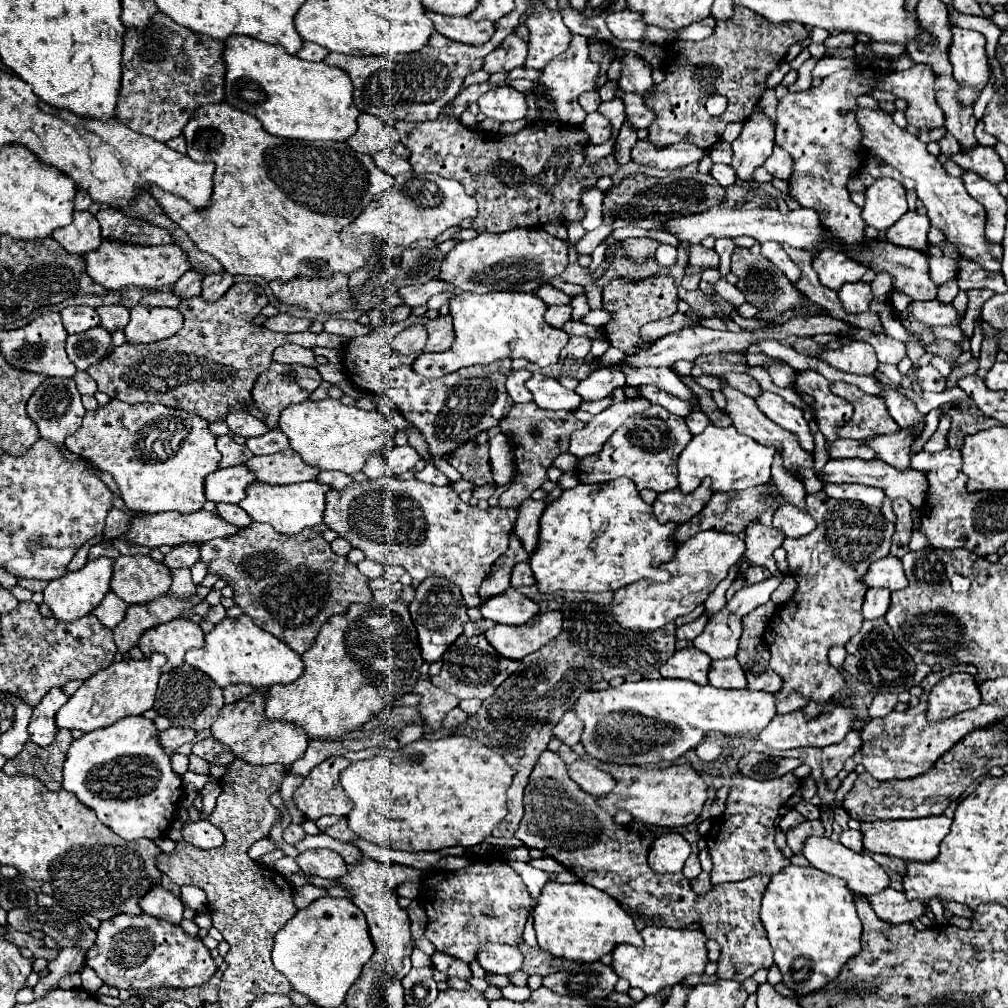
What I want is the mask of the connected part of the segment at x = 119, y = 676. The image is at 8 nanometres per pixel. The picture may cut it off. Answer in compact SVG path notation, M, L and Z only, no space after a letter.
M153 653L144 660L126 658L120 662L112 662L104 670L98 670L94 676L84 680L84 684L58 710L58 714L56 714L58 728L92 732L92 730L110 726L120 718L126 718L132 714L144 714L154 704L156 684L158 684L158 678L162 674L161 669L166 661L167 658L164 654Z

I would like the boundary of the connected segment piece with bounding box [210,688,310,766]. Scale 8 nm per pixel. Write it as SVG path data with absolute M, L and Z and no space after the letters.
M258 688L248 698L242 698L234 704L224 704L224 708L220 710L220 714L214 720L210 730L216 740L226 744L236 754L236 758L242 758L244 762L250 762L250 764L278 762L278 764L290 766L292 762L296 762L298 758L304 756L304 750L306 750L310 738L304 732L304 728L300 728L292 722L266 718L266 714L264 714L266 692L268 692L268 688Z

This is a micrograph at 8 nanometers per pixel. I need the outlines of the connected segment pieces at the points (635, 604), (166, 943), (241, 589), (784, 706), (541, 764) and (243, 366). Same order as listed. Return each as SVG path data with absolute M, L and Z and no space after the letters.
M706 530L704 534L696 534L696 538L680 544L676 548L674 558L662 566L664 570L670 572L670 580L668 582L656 584L656 582L644 580L644 582L636 582L636 584L624 586L624 588L614 592L612 606L610 606L610 614L614 616L614 622L620 624L626 630L632 630L632 632L654 632L654 630L664 628L668 622L676 620L678 616L690 614L698 604L706 602L708 594L726 578L730 566L740 560L744 550L746 550L746 544L736 534L716 534L716 530Z
M120 914L106 922L100 922L96 930L96 944L88 950L86 966L90 966L104 984L114 986L118 990L156 990L156 988L190 988L206 984L216 972L218 966L214 964L210 950L202 944L202 940L186 934L182 926L166 922L162 918L154 918L148 914Z
M250 524L232 538L218 538L206 542L202 546L202 560L208 564L208 572L220 576L234 588L236 606L240 606L244 614L252 616L256 626L280 638L298 654L304 654L314 644L318 630L332 614L342 614L352 602L372 600L368 578L360 574L356 564L352 564L348 558L336 556L330 550L330 544L312 528L286 536L276 532L268 524Z
M822 490L806 496L806 510L816 520L816 528L806 536L782 542L798 590L786 608L776 612L764 632L764 644L772 654L770 668L784 682L774 694L778 714L798 710L804 706L804 698L826 702L844 688L842 672L828 662L828 650L834 644L846 644L862 628L860 610L868 586L860 582L860 574L874 560L888 556L894 534L894 524L874 506L832 502Z
M546 750L546 754L540 756L536 768L532 770L530 782L526 786L524 792L524 818L520 822L520 828L516 830L516 838L522 842L522 846L526 848L538 848L544 856L554 858L556 862L560 862L564 868L574 870L572 874L610 894L614 900L620 902L620 906L628 912L634 914L636 918L640 918L646 926L664 926L664 928L686 928L692 922L702 924L702 930L708 938L716 940L720 944L720 958L718 958L718 978L728 978L728 980L736 980L736 982L744 982L746 978L750 978L756 970L760 968L770 968L774 964L772 958L772 946L764 934L764 926L760 922L760 902L762 902L762 894L766 890L768 884L768 876L756 874L748 880L742 882L728 882L728 884L716 884L708 894L694 894L690 880L684 878L682 872L674 872L674 874L658 874L648 866L648 850L654 842L654 836L650 830L646 832L638 832L630 826L620 826L614 822L614 816L610 816L608 812L604 812L596 798L592 798L592 794L584 794L584 790L580 790L580 786L576 786L576 782L572 782L572 778L568 776L566 764L562 762L562 758L550 750Z
M236 282L216 302L206 302L202 296L182 300L178 310L186 312L186 320L180 332L168 340L152 344L122 344L114 348L98 364L86 372L96 380L98 390L128 402L160 402L170 408L182 408L198 412L204 420L216 422L226 418L230 408L246 410L252 406L252 386L256 378L270 366L274 348L282 344L297 344L304 348L339 348L351 339L332 334L278 334L264 326L252 324L260 310L268 306L264 288L256 282Z

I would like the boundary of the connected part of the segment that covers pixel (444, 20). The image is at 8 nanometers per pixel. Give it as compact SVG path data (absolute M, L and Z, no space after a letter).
M426 12L426 16L434 22L436 32L456 42L484 44L494 34L494 24L490 20L476 22L472 18L448 18L444 14L432 14L432 12Z

